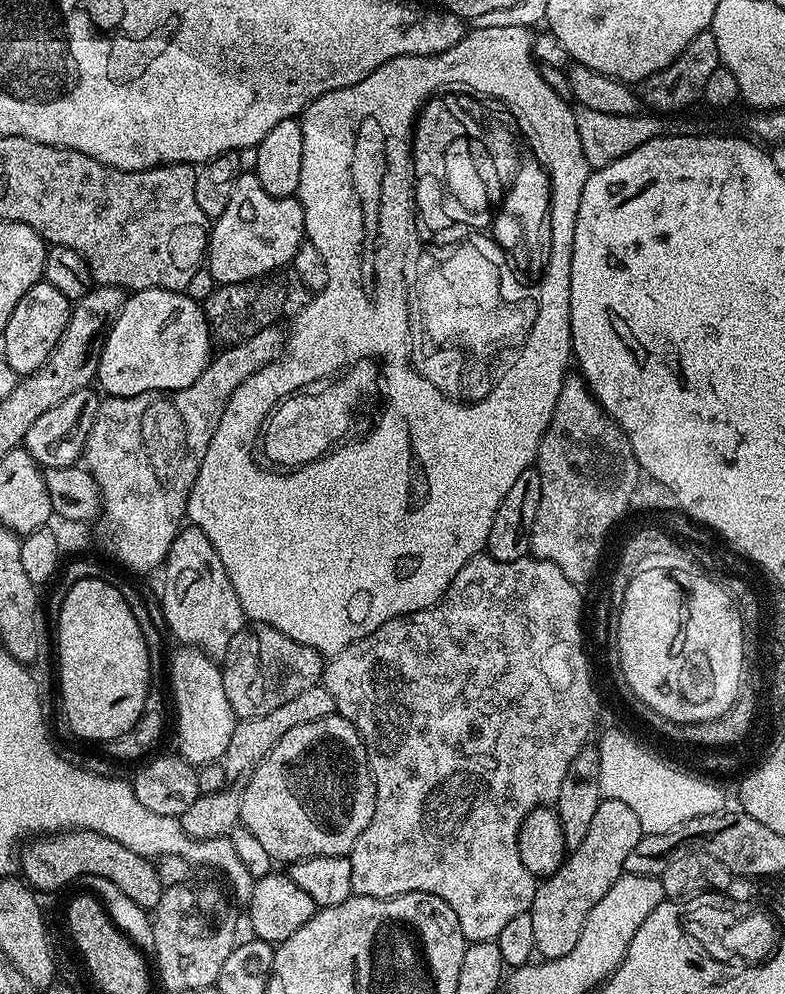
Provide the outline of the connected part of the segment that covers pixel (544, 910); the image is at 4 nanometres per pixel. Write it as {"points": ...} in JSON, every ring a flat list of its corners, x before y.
{"points":[[601,799,586,839,565,855,557,872,537,883,530,911,534,918,534,946,543,959,562,958,562,954,570,954,570,950,574,950,578,938,582,938,586,914,602,902,606,890,610,890,610,886,624,875,626,858,630,850,638,846,643,835,634,810,630,810,626,802]]}

